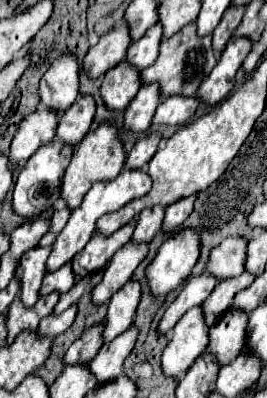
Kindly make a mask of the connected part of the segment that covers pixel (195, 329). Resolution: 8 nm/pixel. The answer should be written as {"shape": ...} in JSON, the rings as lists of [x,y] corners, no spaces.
{"shape":[[[191,308],[171,332],[171,340],[163,350],[161,368],[167,378],[181,380],[191,364],[207,348],[207,326],[203,324],[199,308]]]}

